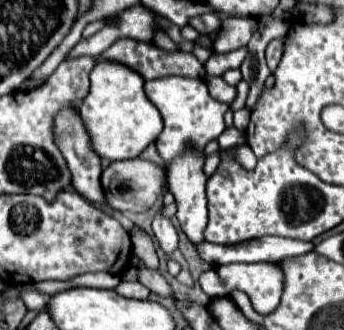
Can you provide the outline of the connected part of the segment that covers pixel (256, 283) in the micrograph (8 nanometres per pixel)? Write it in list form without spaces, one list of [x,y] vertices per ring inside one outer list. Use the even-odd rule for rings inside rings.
[[[276,262],[224,264],[224,266],[206,270],[200,276],[200,286],[208,298],[222,298],[222,296],[230,296],[230,292],[234,292],[234,290],[242,290],[250,296],[254,310],[258,310],[262,314],[270,314],[278,306],[282,290],[284,290],[284,270]]]

